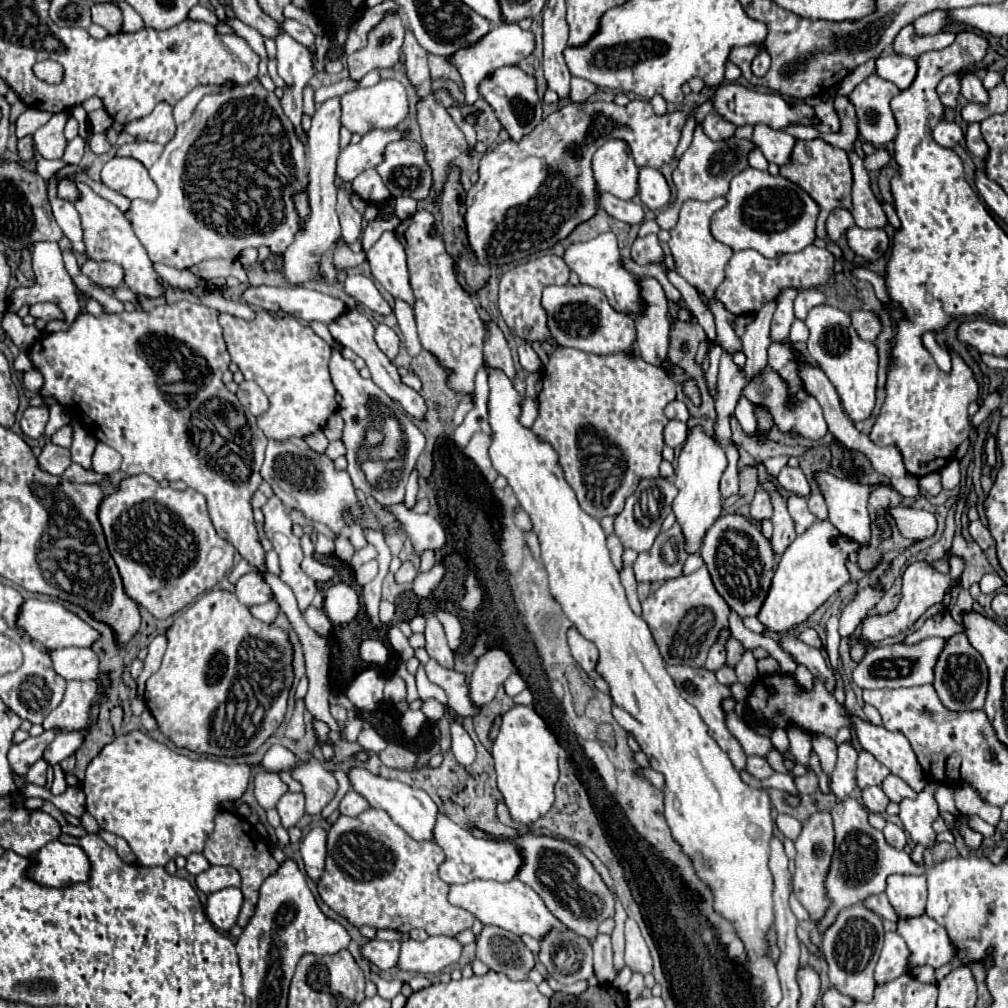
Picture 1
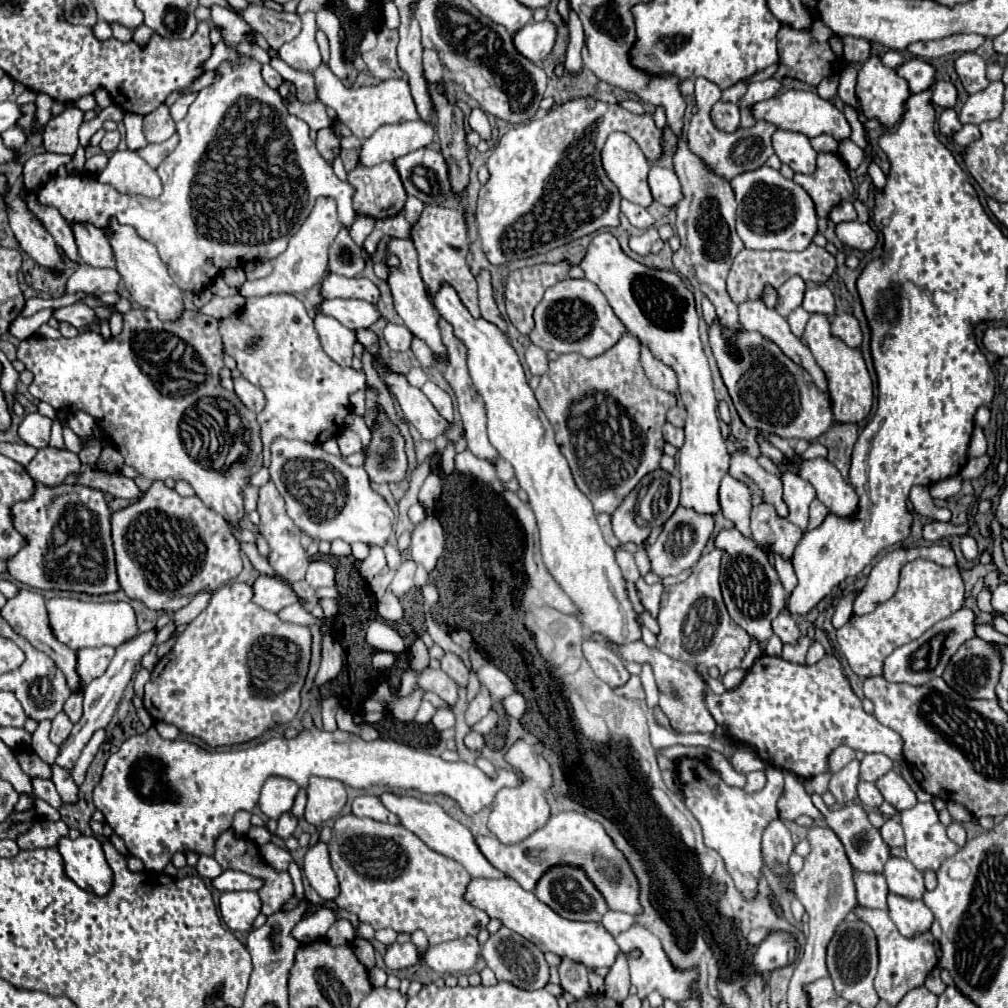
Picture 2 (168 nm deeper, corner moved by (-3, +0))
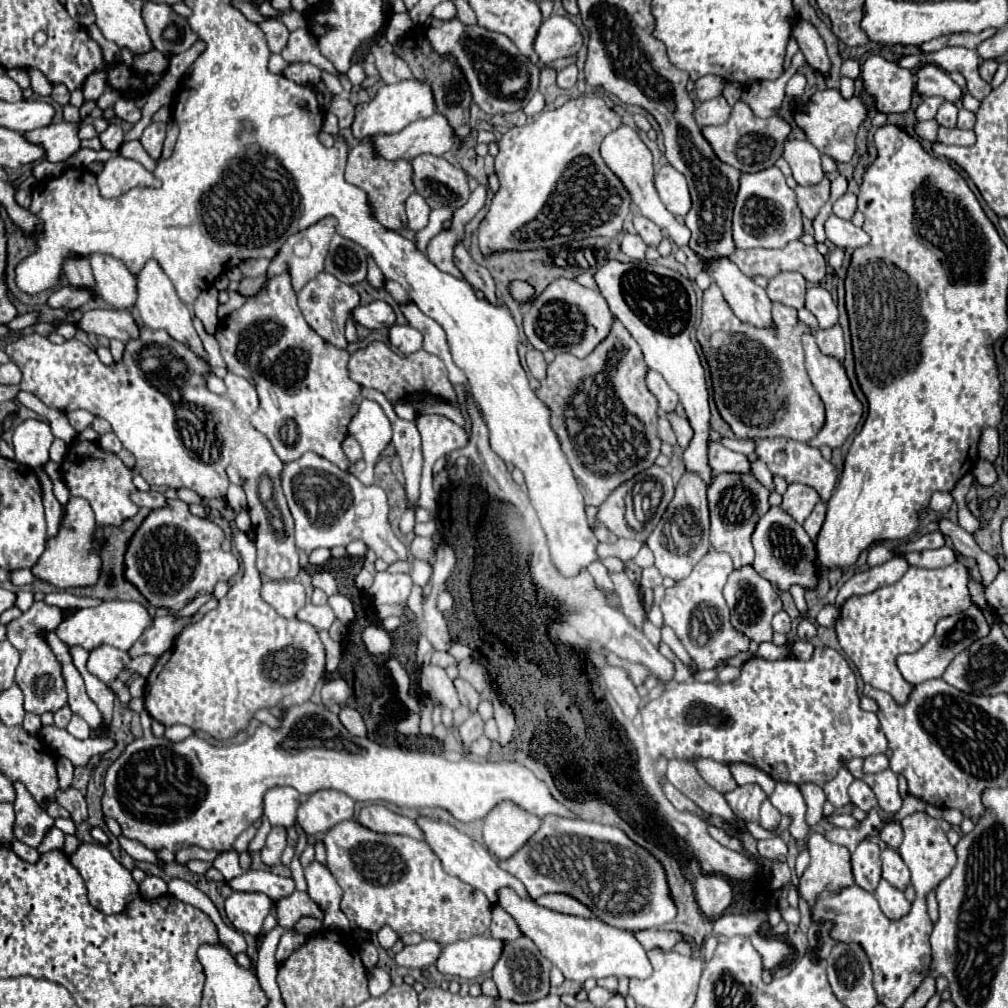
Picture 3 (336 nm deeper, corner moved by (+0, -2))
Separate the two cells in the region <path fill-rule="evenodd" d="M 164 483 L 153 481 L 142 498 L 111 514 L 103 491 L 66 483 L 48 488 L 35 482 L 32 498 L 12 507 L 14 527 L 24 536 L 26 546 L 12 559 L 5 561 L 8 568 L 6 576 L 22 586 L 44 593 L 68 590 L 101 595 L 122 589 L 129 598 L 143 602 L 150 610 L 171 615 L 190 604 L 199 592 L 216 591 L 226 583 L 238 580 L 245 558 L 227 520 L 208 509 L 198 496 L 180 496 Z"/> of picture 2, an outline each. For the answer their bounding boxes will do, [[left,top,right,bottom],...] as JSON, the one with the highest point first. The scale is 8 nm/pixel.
[[111,480,245,615],[5,482,120,595]]

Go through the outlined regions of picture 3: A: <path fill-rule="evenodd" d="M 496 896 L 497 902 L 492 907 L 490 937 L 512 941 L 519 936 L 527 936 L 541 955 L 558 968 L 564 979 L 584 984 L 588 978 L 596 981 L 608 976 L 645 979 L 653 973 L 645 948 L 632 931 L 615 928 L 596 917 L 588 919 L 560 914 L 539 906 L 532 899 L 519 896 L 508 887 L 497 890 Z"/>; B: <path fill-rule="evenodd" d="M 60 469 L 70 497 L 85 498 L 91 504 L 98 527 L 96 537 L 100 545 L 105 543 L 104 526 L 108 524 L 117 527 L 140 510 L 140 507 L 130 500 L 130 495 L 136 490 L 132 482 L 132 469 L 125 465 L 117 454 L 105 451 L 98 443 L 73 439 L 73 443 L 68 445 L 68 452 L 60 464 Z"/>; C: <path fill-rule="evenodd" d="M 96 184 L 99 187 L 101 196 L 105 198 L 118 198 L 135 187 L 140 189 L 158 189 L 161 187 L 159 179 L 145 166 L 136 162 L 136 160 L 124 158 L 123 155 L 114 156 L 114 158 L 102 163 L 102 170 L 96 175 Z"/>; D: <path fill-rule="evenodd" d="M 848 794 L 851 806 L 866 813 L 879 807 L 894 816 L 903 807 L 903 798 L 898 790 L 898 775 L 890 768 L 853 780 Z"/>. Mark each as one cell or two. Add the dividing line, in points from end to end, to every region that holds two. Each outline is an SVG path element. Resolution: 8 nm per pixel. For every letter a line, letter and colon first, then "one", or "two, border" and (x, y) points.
A: two, border (493, 906), (500, 907), (515, 922), (522, 934)
B: one
C: one
D: two, border (861, 779), (872, 791), (878, 806)

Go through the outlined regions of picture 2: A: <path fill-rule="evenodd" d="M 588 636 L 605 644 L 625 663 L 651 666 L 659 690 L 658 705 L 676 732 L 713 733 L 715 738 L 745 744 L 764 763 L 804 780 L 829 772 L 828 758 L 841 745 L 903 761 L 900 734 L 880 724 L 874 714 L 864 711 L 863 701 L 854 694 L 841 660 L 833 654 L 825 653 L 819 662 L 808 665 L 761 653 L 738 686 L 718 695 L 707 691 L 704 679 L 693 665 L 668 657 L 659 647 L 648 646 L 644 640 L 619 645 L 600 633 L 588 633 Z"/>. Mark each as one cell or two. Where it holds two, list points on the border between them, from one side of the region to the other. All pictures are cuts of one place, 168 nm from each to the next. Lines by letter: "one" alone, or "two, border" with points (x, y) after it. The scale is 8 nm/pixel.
A: two, border (706, 690), (703, 695), (703, 702), (715, 721), (713, 732)

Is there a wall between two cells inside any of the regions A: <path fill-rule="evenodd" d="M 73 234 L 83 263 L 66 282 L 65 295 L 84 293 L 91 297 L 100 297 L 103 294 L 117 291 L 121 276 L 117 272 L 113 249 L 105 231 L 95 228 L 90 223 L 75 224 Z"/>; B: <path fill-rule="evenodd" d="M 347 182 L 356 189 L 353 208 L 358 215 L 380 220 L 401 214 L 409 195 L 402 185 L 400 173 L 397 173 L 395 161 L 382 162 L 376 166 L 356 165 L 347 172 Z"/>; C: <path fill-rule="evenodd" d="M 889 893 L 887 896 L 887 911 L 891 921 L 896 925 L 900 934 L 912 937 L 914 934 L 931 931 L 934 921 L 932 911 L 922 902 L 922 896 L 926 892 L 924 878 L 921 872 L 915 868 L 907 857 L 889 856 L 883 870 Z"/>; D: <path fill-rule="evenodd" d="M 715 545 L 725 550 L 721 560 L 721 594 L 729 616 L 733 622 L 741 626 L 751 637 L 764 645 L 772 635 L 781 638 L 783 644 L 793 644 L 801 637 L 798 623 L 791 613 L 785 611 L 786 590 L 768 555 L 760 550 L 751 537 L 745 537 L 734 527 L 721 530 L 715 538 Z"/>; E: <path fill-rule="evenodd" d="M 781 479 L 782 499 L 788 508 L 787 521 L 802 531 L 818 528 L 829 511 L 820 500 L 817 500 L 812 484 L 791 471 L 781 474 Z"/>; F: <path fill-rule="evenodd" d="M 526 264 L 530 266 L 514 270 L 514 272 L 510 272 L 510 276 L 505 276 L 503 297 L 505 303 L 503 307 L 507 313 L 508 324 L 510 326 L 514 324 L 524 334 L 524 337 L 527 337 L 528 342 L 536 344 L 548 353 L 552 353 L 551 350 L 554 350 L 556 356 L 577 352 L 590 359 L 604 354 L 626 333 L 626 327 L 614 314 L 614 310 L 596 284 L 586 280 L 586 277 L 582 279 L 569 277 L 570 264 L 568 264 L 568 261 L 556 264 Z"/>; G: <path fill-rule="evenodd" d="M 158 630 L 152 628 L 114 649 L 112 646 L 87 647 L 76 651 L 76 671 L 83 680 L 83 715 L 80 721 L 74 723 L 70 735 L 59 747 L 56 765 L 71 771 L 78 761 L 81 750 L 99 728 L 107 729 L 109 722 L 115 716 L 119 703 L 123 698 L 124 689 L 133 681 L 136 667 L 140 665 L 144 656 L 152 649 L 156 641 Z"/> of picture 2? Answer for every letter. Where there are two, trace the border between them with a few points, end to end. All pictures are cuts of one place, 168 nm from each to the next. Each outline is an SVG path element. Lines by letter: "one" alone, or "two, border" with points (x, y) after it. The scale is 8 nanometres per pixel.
A: two, border (82, 263), (87, 263), (93, 267), (110, 267), (114, 269)
B: one
C: two, border (889, 892), (898, 893), (912, 899), (921, 899)
D: two, border (785, 611), (782, 611), (771, 622), (771, 630), (774, 634)
E: two, border (816, 499), (808, 506), (807, 530)
F: two, border (568, 277), (566, 276), (557, 281), (545, 290), (532, 312), (533, 326), (527, 337)
G: two, border (115, 649), (107, 668), (85, 685)

